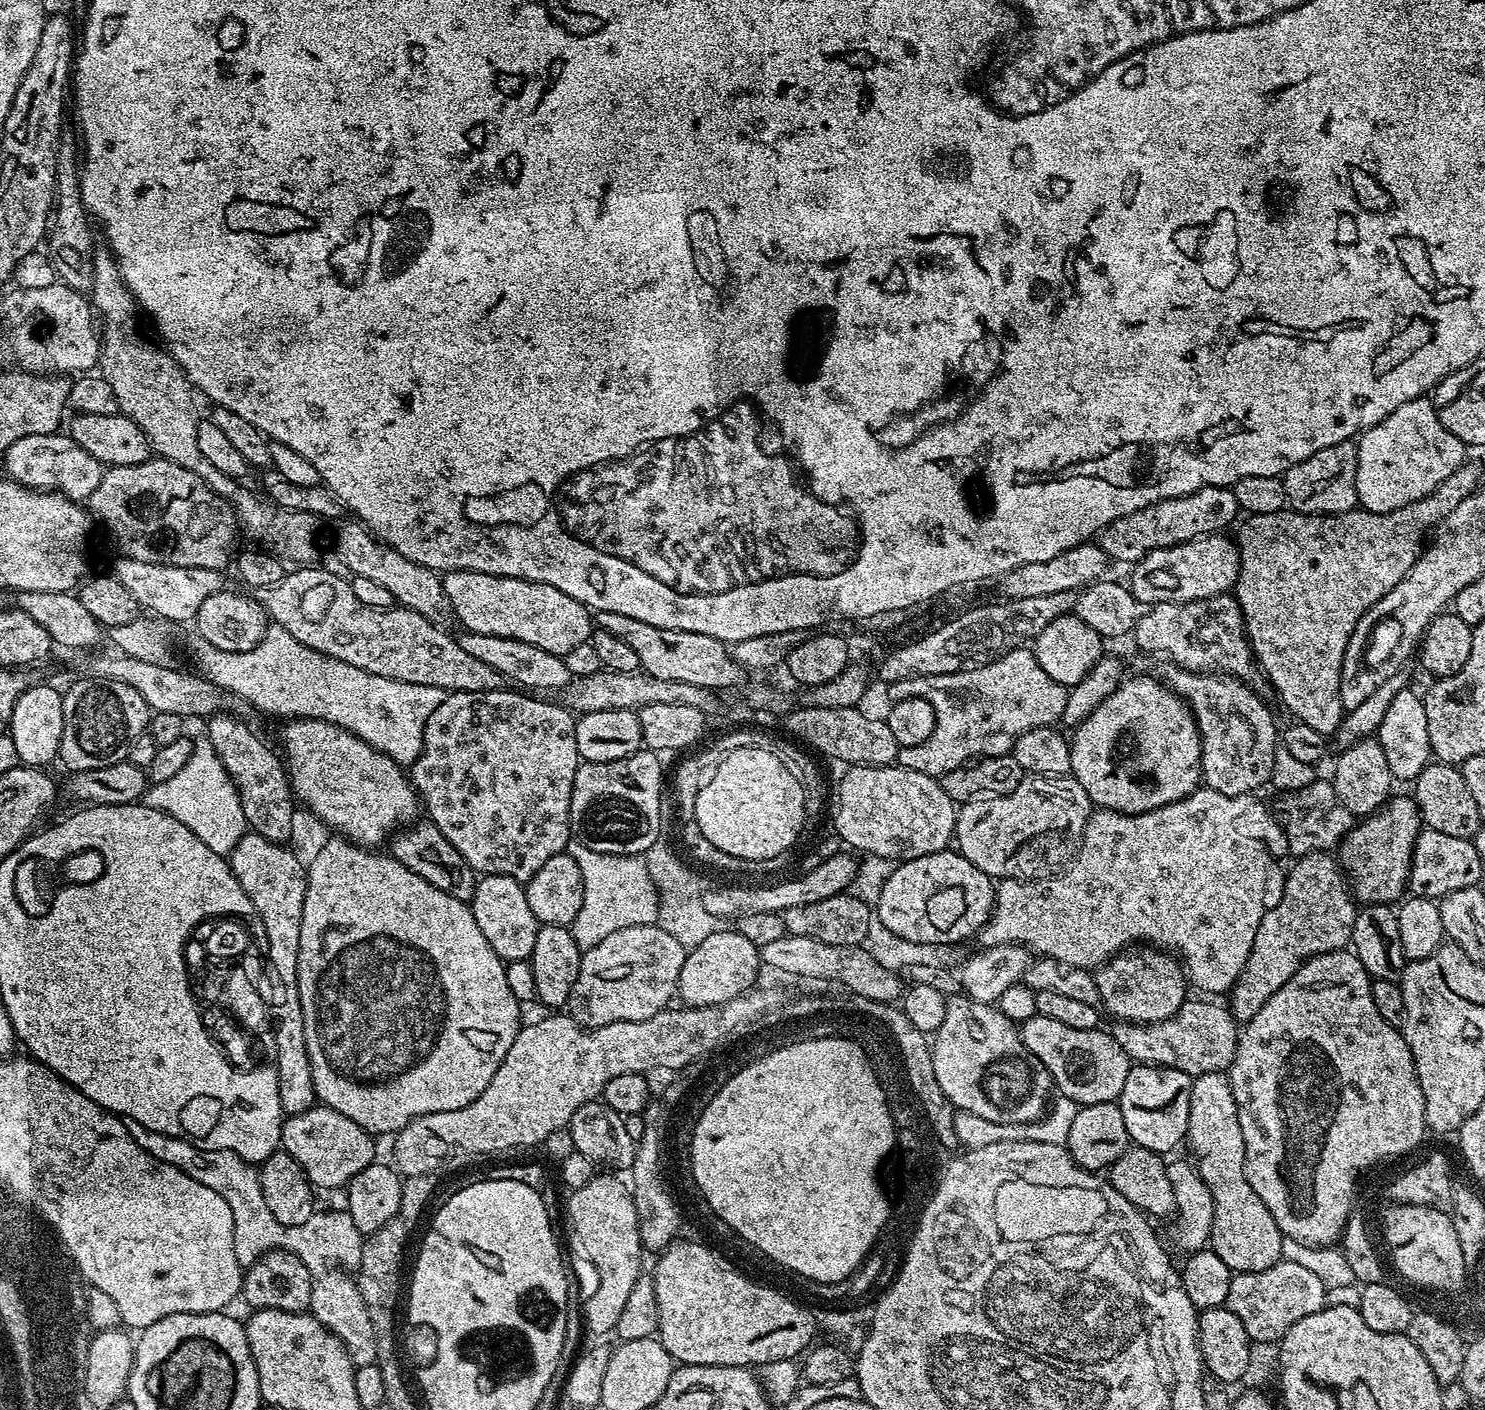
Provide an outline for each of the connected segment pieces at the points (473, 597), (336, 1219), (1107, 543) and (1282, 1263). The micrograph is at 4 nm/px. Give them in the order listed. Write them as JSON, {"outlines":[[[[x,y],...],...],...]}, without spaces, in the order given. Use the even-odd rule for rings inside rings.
{"outlines":[[[[474,570],[446,572],[442,579],[452,615],[459,623],[460,620],[464,623],[467,631],[494,634],[496,638],[514,638],[563,657],[574,650],[574,646],[582,646],[592,639],[593,613],[582,602],[570,598],[570,594],[554,590],[554,586]]],[[[128,1120],[127,1125],[134,1142],[138,1142],[142,1150],[154,1154],[154,1158],[170,1166],[178,1166],[190,1174],[190,1178],[202,1182],[202,1186],[210,1186],[214,1194],[222,1194],[222,1198],[226,1198],[226,1206],[230,1206],[230,1214],[234,1214],[234,1254],[242,1266],[252,1264],[262,1254],[275,1248],[293,1252],[302,1260],[306,1270],[313,1274],[331,1272],[335,1268],[349,1270],[359,1260],[363,1252],[363,1233],[358,1230],[358,1226],[354,1226],[354,1218],[350,1218],[347,1210],[328,1213],[317,1211],[302,1226],[282,1226],[282,1222],[270,1214],[266,1198],[262,1198],[259,1171],[238,1154],[230,1150],[205,1152],[203,1148],[185,1140],[146,1130],[146,1126],[136,1120]]],[[[1208,486],[1185,496],[1154,502],[1142,510],[1134,510],[1134,514],[1126,514],[1110,522],[1100,529],[1098,543],[1108,555],[1109,561],[1121,560],[1125,566],[1131,566],[1146,554],[1150,554],[1150,550],[1162,550],[1178,546],[1187,540],[1197,540],[1199,536],[1223,533],[1227,529],[1224,527],[1240,511],[1240,504],[1235,500],[1231,487]]],[[[1280,1259],[1266,1270],[1235,1273],[1230,1282],[1226,1307],[1238,1314],[1242,1326],[1246,1326],[1246,1334],[1253,1342],[1257,1345],[1275,1345],[1283,1340],[1294,1322],[1302,1322],[1302,1318],[1326,1307],[1325,1291],[1325,1286],[1313,1271],[1298,1266],[1297,1262]]]]}

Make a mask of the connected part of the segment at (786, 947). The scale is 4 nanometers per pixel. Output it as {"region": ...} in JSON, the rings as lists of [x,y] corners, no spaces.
{"region":[[[784,935],[774,942],[759,945],[760,962],[765,969],[785,972],[788,976],[801,976],[804,980],[829,980],[832,984],[845,984],[853,996],[871,1000],[895,1001],[901,995],[902,983],[895,971],[884,968],[863,948],[830,946],[814,938]]]}

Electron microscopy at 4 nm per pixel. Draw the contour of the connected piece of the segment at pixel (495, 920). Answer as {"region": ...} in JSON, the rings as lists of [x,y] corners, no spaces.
{"region":[[[481,875],[476,881],[470,907],[474,914],[474,922],[478,922],[486,942],[490,942],[494,954],[498,954],[501,960],[509,962],[528,960],[531,957],[534,938],[538,938],[541,925],[534,918],[534,910],[530,910],[530,902],[526,902],[524,885],[519,884],[514,878]]]}

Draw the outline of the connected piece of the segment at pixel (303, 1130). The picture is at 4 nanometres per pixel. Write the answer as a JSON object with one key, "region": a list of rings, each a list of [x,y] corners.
{"region":[[[321,1103],[302,1110],[302,1114],[288,1116],[280,1131],[280,1148],[302,1166],[306,1178],[316,1190],[343,1189],[358,1170],[366,1170],[366,1166],[373,1164],[377,1156],[376,1144],[372,1140],[375,1140],[373,1133],[358,1126],[358,1122]]]}

